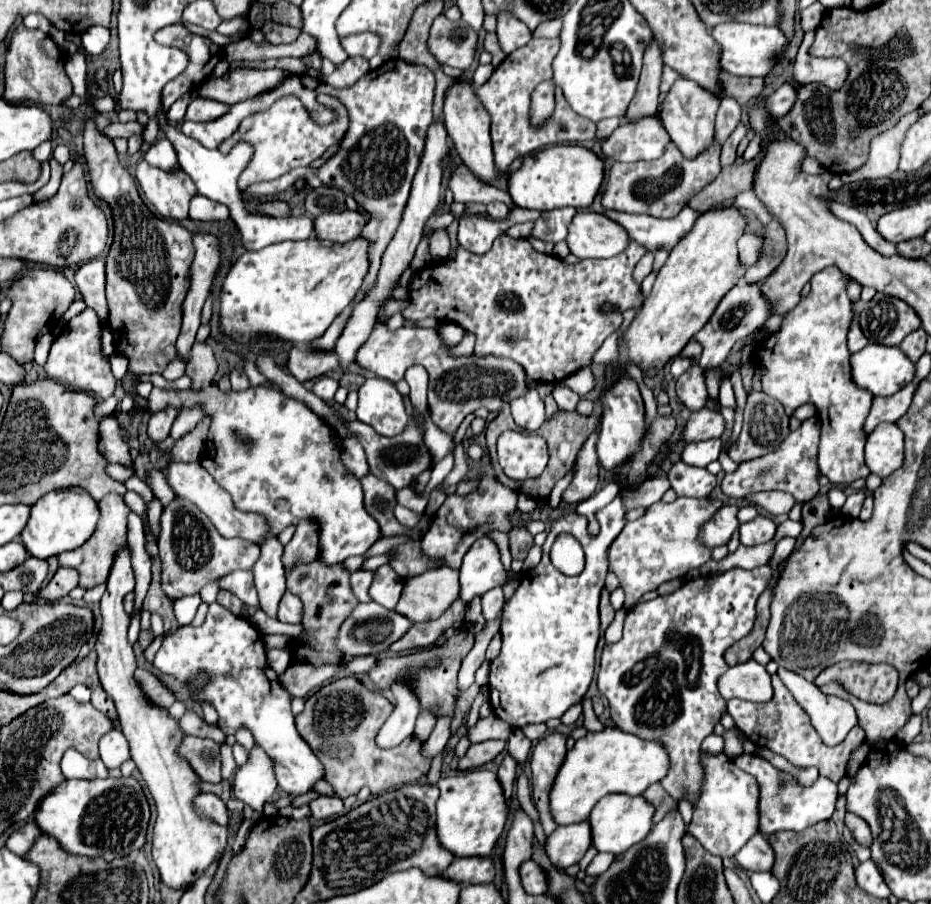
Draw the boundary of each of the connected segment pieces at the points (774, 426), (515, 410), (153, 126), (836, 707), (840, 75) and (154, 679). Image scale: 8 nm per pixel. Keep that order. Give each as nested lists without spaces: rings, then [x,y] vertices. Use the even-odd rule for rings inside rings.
[[[752,392],[748,396],[748,402],[746,402],[746,422],[742,424],[742,432],[738,436],[738,440],[732,444],[728,456],[736,462],[736,464],[742,464],[742,462],[748,462],[748,460],[756,460],[756,458],[762,458],[770,452],[774,452],[786,438],[786,434],[790,434],[790,428],[788,428],[788,416],[782,408],[782,404],[774,398],[770,398],[768,394],[764,392]]]
[[[530,390],[522,398],[516,398],[514,402],[510,402],[510,410],[512,410],[514,422],[522,430],[534,432],[544,422],[544,402],[538,398],[536,390]]]
[[[154,116],[154,118],[150,118],[148,124],[146,124],[146,130],[144,130],[144,144],[152,146],[152,144],[158,140],[158,132],[160,132],[158,116]]]
[[[778,668],[778,676],[786,684],[786,688],[792,692],[796,702],[802,706],[802,710],[806,710],[814,730],[818,730],[818,734],[820,734],[820,738],[825,744],[830,746],[839,744],[839,741],[843,741],[846,737],[850,728],[854,728],[858,724],[858,716],[854,714],[854,706],[848,700],[842,700],[838,696],[822,694],[818,686],[814,686],[812,682],[806,682],[804,678],[800,678],[798,674],[794,674],[786,668]]]
[[[814,30],[804,34],[802,46],[800,46],[796,62],[794,62],[794,80],[798,84],[820,82],[832,90],[838,90],[842,86],[842,82],[846,80],[848,68],[846,68],[846,64],[844,64],[844,68],[836,68],[838,60],[824,60],[824,58],[816,58],[816,56],[808,54],[808,50],[814,42],[814,34],[816,34]]]
[[[138,668],[138,670],[136,670],[136,678],[140,680],[142,688],[146,690],[146,696],[148,696],[152,702],[158,702],[158,704],[164,706],[164,708],[170,708],[170,706],[174,704],[176,694],[174,694],[170,688],[166,688],[164,682],[162,682],[156,674],[152,674],[150,670]]]

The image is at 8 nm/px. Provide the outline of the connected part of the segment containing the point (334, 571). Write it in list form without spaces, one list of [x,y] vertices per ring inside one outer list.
[[[312,562],[308,566],[296,566],[292,572],[286,576],[286,588],[296,594],[304,602],[304,628],[310,632],[306,638],[294,640],[296,644],[290,646],[292,656],[296,658],[294,662],[312,662],[312,664],[322,664],[322,662],[338,662],[342,660],[342,654],[334,646],[334,638],[338,632],[338,626],[344,622],[344,618],[354,610],[358,600],[354,598],[348,582],[350,574],[342,570],[340,564],[334,566],[324,566],[322,562]]]

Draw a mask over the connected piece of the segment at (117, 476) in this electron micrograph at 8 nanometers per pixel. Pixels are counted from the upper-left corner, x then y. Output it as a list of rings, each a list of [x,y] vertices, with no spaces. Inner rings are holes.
[[[119,464],[108,465],[106,468],[106,472],[108,472],[108,475],[110,477],[112,477],[115,480],[122,482],[122,483],[135,474],[134,471],[132,471],[128,468],[125,468]]]

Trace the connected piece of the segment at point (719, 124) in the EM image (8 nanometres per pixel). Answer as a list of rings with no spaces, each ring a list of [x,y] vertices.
[[[730,96],[722,98],[718,114],[716,114],[714,142],[722,146],[726,142],[726,138],[734,132],[734,128],[738,126],[738,122],[740,122],[740,104],[734,98],[730,98]]]

